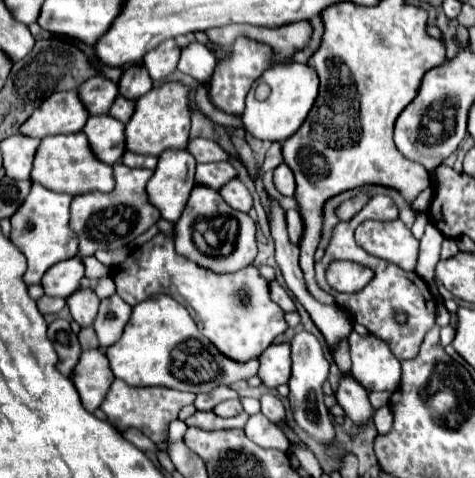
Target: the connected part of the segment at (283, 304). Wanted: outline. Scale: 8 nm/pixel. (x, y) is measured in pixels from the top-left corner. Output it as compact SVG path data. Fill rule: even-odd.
M271 281L271 297L283 311L297 311L293 299L287 295L287 291L277 281Z

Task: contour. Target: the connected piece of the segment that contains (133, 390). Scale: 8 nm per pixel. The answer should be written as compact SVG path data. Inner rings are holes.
M115 379L105 401L101 403L101 409L107 415L107 421L113 427L117 427L119 431L135 427L135 429L141 429L151 441L163 443L163 441L167 441L169 421L173 421L177 417L181 407L191 405L193 401L195 401L193 393L175 391L175 389L167 389L167 387L129 387L125 381Z

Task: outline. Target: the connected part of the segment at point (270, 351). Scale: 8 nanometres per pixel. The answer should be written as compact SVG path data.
M273 343L259 357L259 379L267 389L275 389L289 381L291 377L291 361L289 361L289 343Z

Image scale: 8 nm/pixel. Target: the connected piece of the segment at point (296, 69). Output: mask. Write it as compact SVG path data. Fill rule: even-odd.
M291 63L291 65L277 65L267 69L251 87L249 95L247 95L247 107L241 115L243 127L247 133L251 133L257 139L265 139L265 141L279 141L283 143L285 139L289 139L305 121L305 117L309 115L313 101L317 97L317 89L319 89L319 77L317 73L303 65L303 63ZM259 83L267 83L271 87L271 95L265 101L255 99L255 87Z

